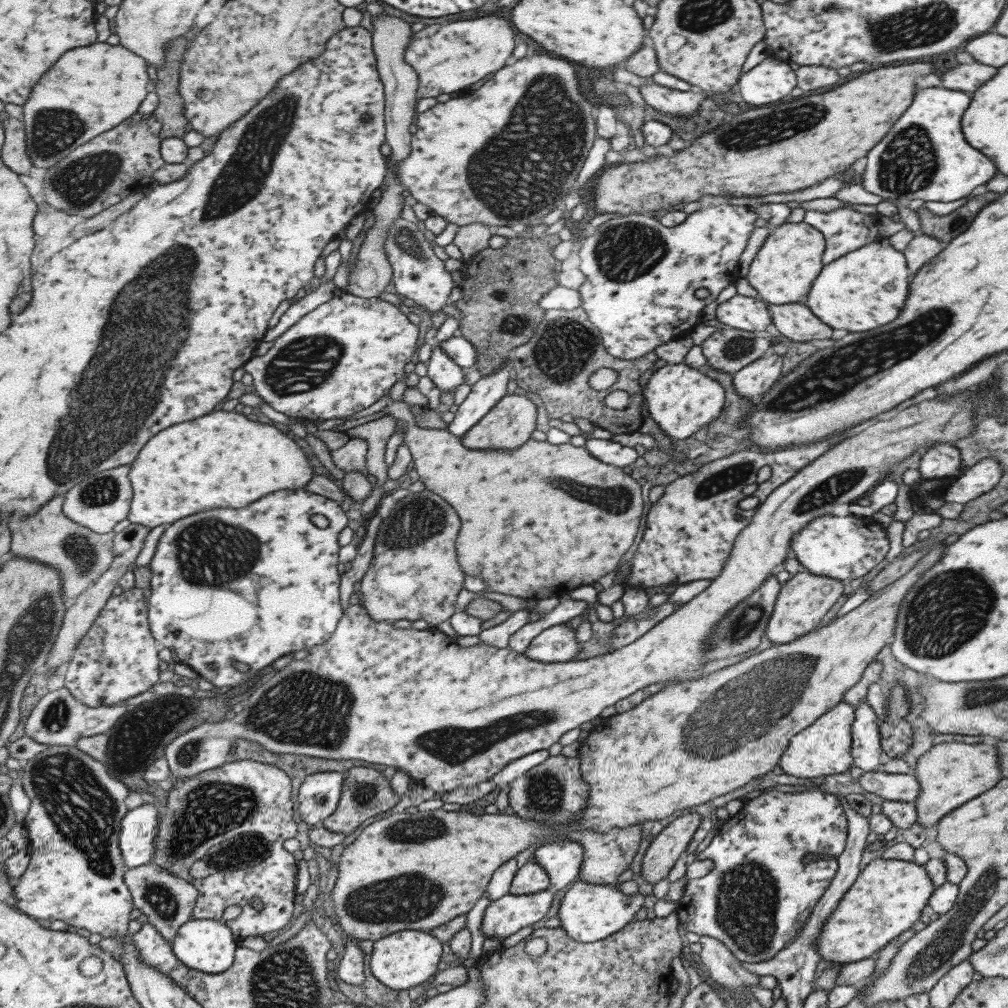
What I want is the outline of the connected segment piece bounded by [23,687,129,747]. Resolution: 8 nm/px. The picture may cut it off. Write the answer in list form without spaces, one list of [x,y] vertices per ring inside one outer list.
[[[63,687],[51,692],[47,691],[40,698],[27,715],[27,719],[24,720],[23,732],[25,736],[29,736],[31,740],[35,740],[39,744],[73,747],[83,736],[108,733],[115,721],[127,710],[129,710],[129,706],[125,703],[115,706],[97,706],[97,708],[83,706]]]

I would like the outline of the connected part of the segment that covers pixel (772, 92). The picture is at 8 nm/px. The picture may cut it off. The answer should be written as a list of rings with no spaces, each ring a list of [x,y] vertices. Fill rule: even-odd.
[[[765,57],[757,66],[740,74],[736,85],[743,101],[764,106],[789,94],[796,87],[796,76],[788,63]]]

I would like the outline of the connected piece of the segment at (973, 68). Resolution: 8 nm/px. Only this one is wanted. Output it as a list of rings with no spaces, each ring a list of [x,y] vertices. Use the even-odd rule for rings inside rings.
[[[973,61],[969,64],[958,64],[955,68],[947,69],[940,78],[943,89],[954,89],[961,92],[973,92],[983,82],[987,82],[995,74],[995,68],[983,66],[980,62]]]

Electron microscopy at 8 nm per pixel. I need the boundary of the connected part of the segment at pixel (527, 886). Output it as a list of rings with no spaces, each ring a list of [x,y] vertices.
[[[532,857],[514,872],[508,893],[515,896],[528,895],[549,887],[550,884],[547,873]]]

